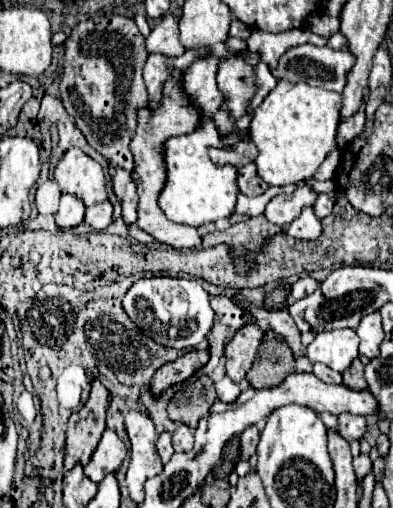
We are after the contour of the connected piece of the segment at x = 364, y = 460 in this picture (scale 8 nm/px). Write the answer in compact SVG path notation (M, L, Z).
M360 455L360 457L356 457L354 459L354 473L356 473L356 477L358 479L362 479L362 477L366 477L368 473L372 471L372 461L370 461L370 457L368 455Z

